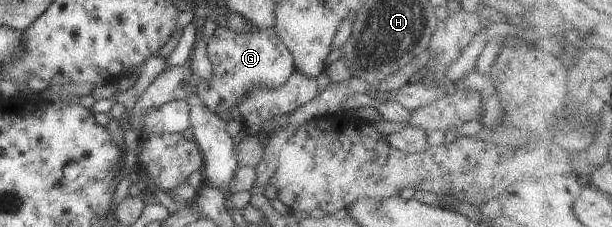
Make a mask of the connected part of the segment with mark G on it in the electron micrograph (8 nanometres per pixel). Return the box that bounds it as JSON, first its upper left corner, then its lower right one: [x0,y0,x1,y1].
[195,26,294,112]

